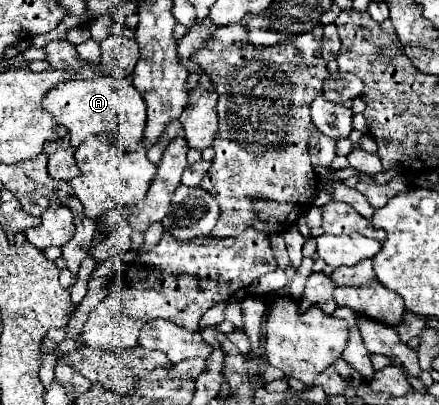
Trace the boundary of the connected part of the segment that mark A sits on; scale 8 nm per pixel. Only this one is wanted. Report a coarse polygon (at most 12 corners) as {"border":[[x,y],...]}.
{"border":[[129,78],[67,80],[43,98],[77,148],[111,134],[143,146],[145,102]]}

